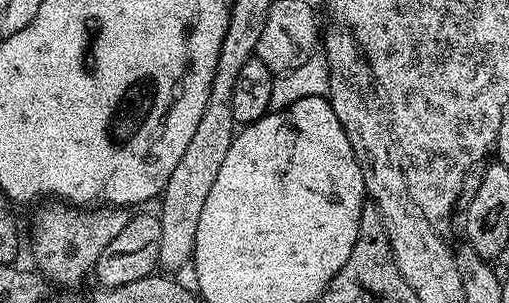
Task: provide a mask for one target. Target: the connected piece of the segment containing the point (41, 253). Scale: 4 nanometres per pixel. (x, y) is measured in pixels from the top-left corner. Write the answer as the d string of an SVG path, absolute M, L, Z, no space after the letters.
M65 203L42 204L33 217L33 261L46 282L77 285L94 272L102 251L127 227L130 214L121 207L70 207Z

